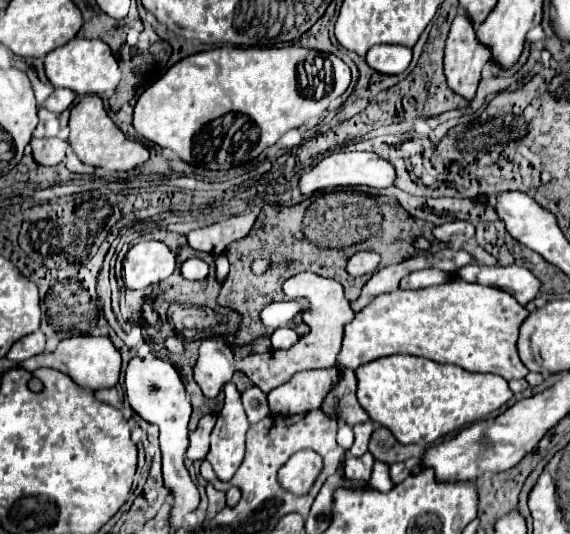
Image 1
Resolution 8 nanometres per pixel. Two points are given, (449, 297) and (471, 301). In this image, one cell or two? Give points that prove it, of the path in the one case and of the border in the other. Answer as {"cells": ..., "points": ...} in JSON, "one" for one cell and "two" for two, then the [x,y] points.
{"cells":"one","points":[[460,299]]}

